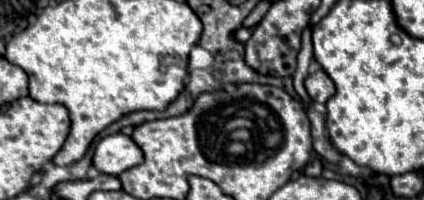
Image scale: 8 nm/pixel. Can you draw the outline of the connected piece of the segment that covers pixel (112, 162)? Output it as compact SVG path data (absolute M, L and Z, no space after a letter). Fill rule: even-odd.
M124 133L104 137L94 153L94 167L108 175L120 175L130 167L140 165L142 161L144 155L140 147L136 147L134 139Z

